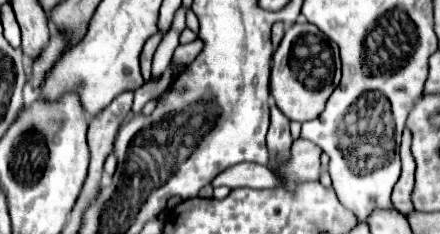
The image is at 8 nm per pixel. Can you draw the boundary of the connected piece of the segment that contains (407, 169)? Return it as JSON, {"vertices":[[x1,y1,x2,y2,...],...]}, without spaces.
{"vertices":[[404,130,404,136,402,136,402,146,400,146,400,156,402,156,402,176,400,180,396,182,394,190,392,190,392,204,404,212,404,214,410,214,414,212,414,206,412,206,412,190,414,190,414,156,410,152,410,142,412,142,412,136,410,136,410,130]]}

